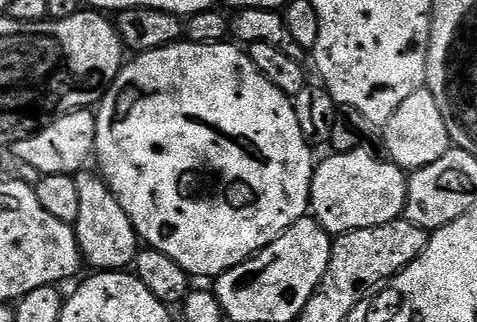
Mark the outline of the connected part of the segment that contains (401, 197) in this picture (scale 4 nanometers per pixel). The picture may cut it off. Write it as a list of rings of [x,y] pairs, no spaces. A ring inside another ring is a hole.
[[[365,151],[329,156],[315,164],[310,200],[311,214],[329,235],[335,237],[348,231],[374,229],[403,216],[408,200],[408,175],[398,164]]]

